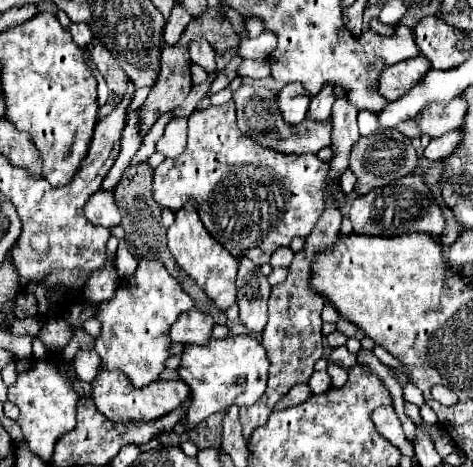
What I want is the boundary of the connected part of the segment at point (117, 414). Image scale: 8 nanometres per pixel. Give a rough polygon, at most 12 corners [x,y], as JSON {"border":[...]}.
{"border":[[97,370],[91,398],[113,422],[157,420],[189,396],[183,380],[135,388]]}

